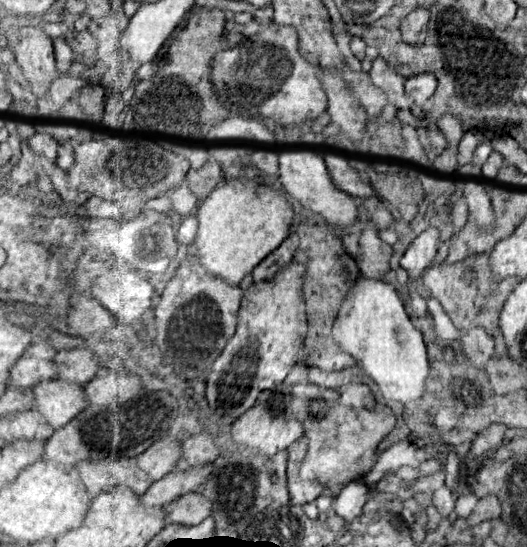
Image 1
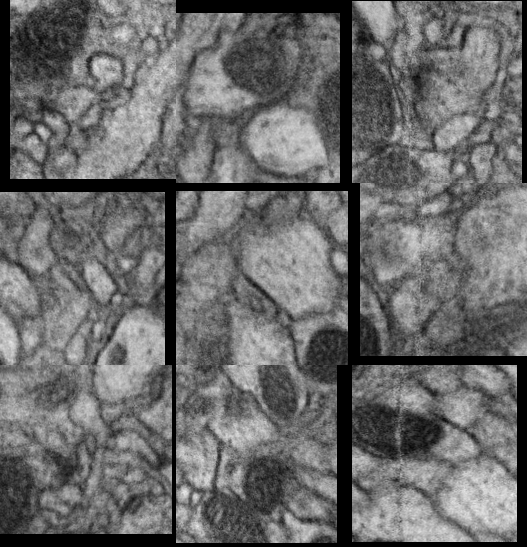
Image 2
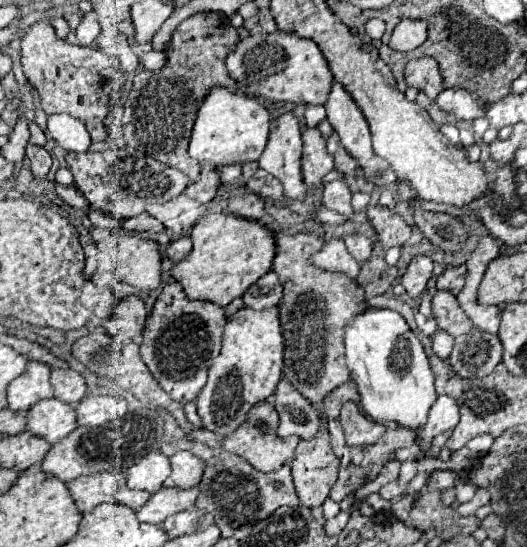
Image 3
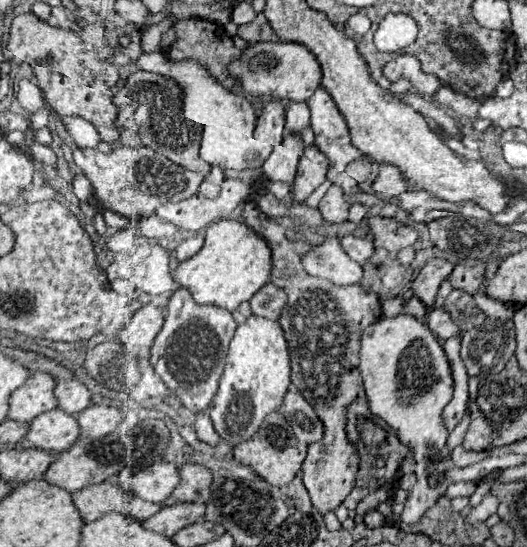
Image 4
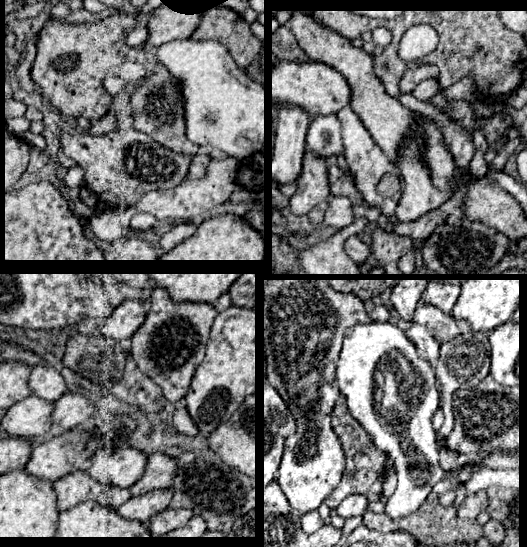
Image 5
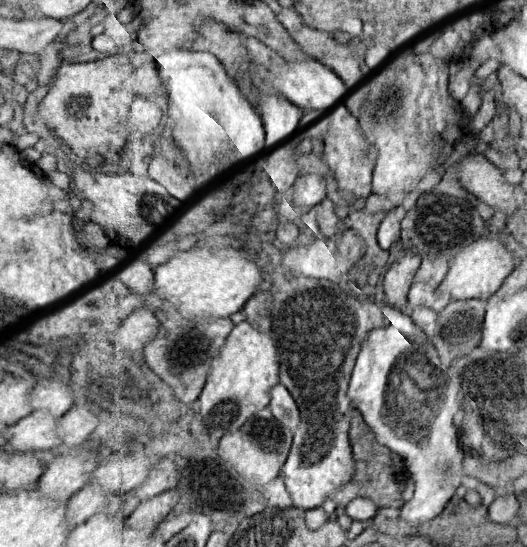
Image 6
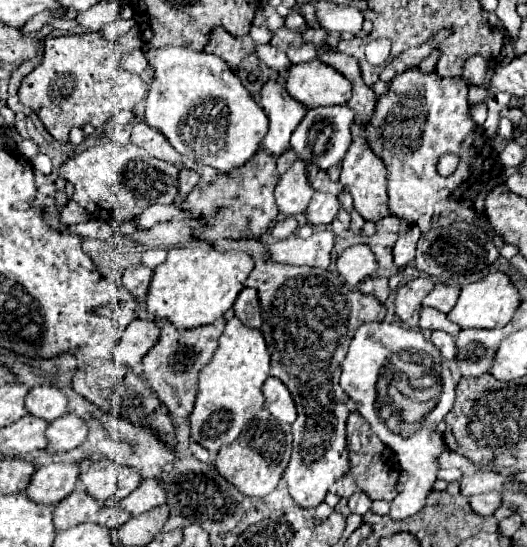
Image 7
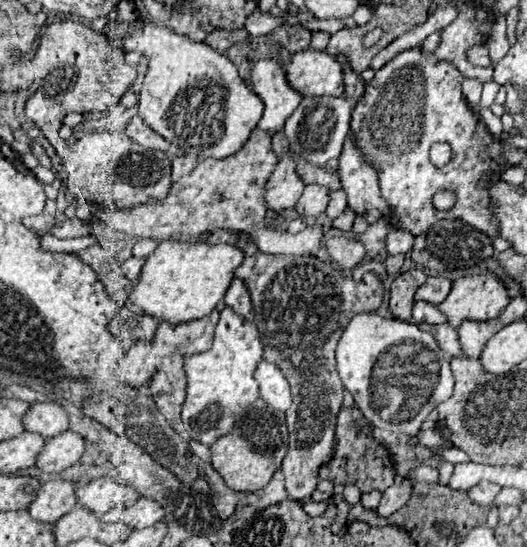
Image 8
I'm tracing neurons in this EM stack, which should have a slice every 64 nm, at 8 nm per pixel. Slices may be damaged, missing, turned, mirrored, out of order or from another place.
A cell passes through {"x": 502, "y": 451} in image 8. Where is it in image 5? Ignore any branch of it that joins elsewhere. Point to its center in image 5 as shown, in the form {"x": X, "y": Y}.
{"x": 491, "y": 419}

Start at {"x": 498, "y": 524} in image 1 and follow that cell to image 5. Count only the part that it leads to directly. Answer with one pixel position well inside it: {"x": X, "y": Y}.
{"x": 495, "y": 533}

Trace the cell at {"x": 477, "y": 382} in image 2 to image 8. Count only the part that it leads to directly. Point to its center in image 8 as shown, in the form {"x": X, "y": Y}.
{"x": 4, "y": 423}

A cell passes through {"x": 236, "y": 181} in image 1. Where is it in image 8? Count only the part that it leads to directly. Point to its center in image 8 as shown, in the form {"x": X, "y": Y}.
{"x": 186, "y": 281}

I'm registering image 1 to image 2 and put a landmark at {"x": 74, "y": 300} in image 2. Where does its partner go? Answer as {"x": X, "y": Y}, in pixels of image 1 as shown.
{"x": 443, "y": 277}

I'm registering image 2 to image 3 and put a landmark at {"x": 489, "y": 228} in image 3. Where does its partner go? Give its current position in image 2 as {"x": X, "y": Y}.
{"x": 24, "y": 235}

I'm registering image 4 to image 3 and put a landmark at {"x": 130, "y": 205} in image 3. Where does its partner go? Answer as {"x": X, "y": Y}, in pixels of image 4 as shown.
{"x": 147, "y": 205}

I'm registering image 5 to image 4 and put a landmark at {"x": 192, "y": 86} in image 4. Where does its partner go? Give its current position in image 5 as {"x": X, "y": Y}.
{"x": 205, "y": 70}

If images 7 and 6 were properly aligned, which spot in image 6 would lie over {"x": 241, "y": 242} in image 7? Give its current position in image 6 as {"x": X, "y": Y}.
{"x": 243, "y": 251}

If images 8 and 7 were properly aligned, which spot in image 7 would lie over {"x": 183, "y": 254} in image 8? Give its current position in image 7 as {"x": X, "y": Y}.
{"x": 188, "y": 266}

